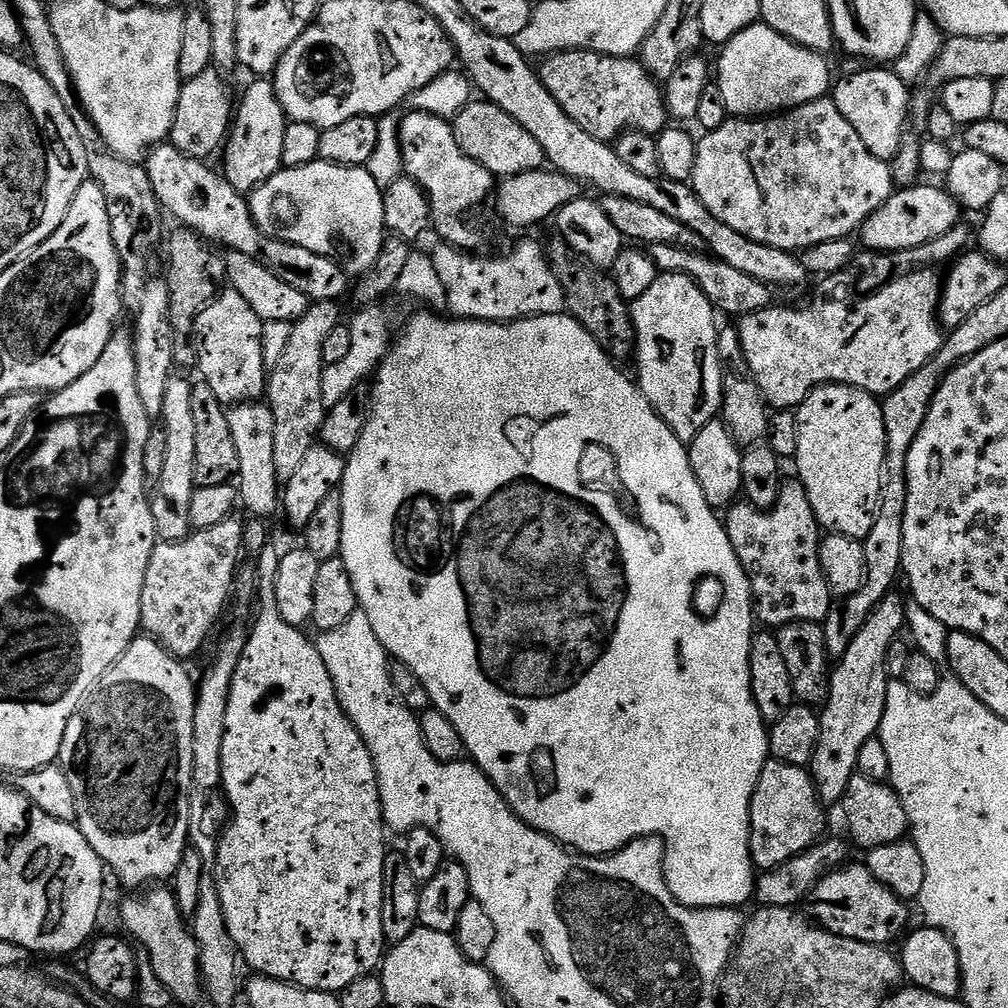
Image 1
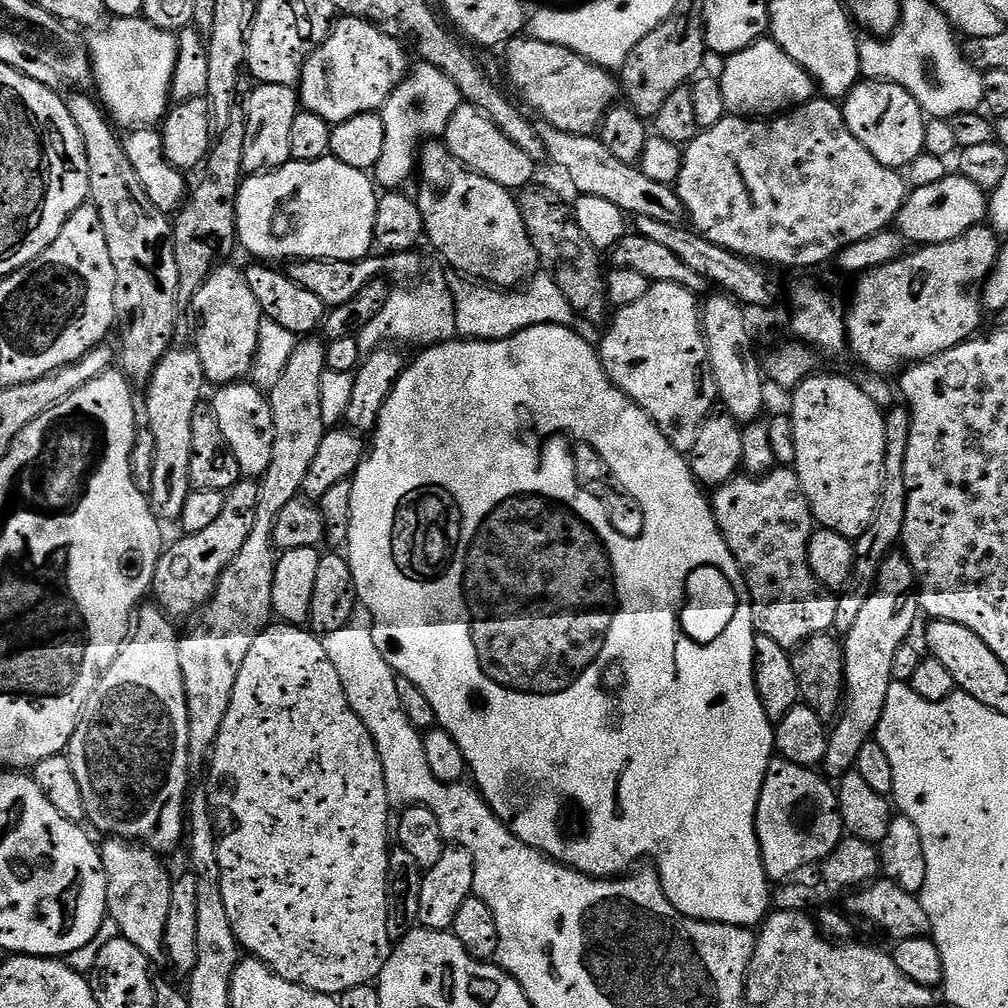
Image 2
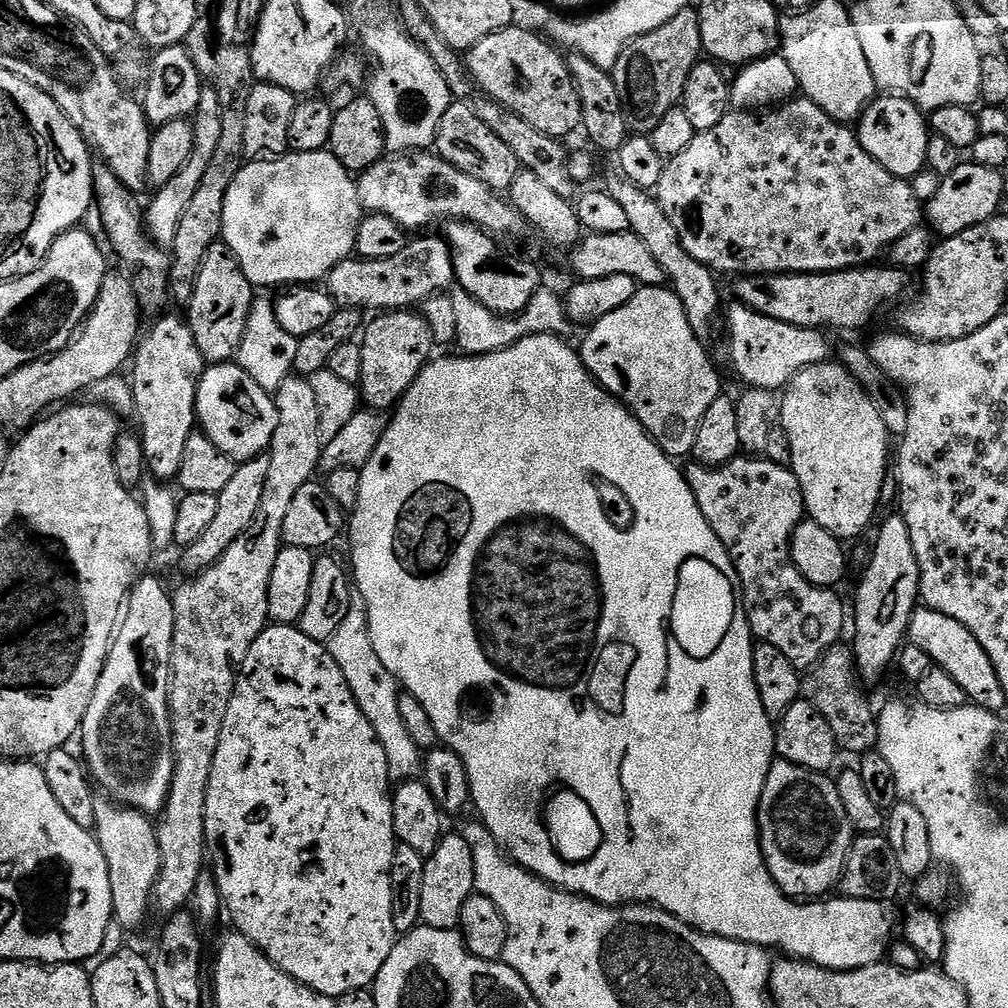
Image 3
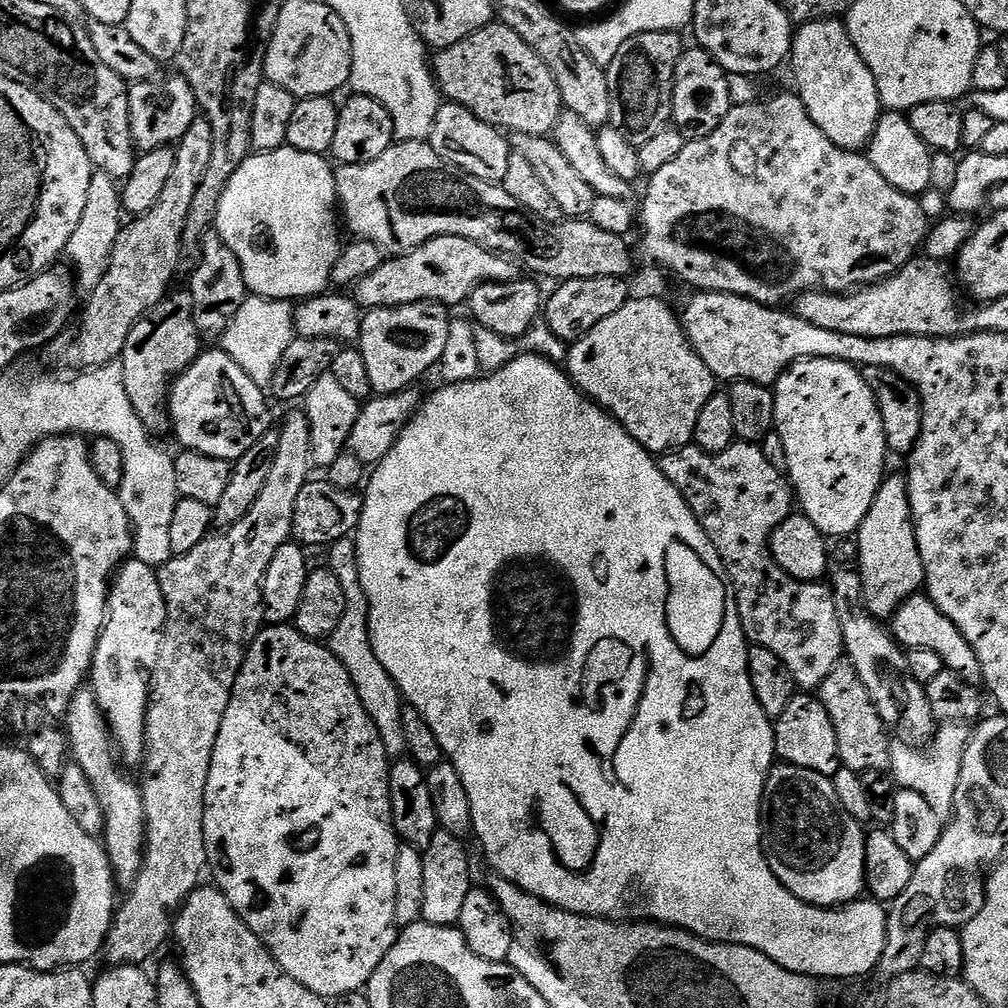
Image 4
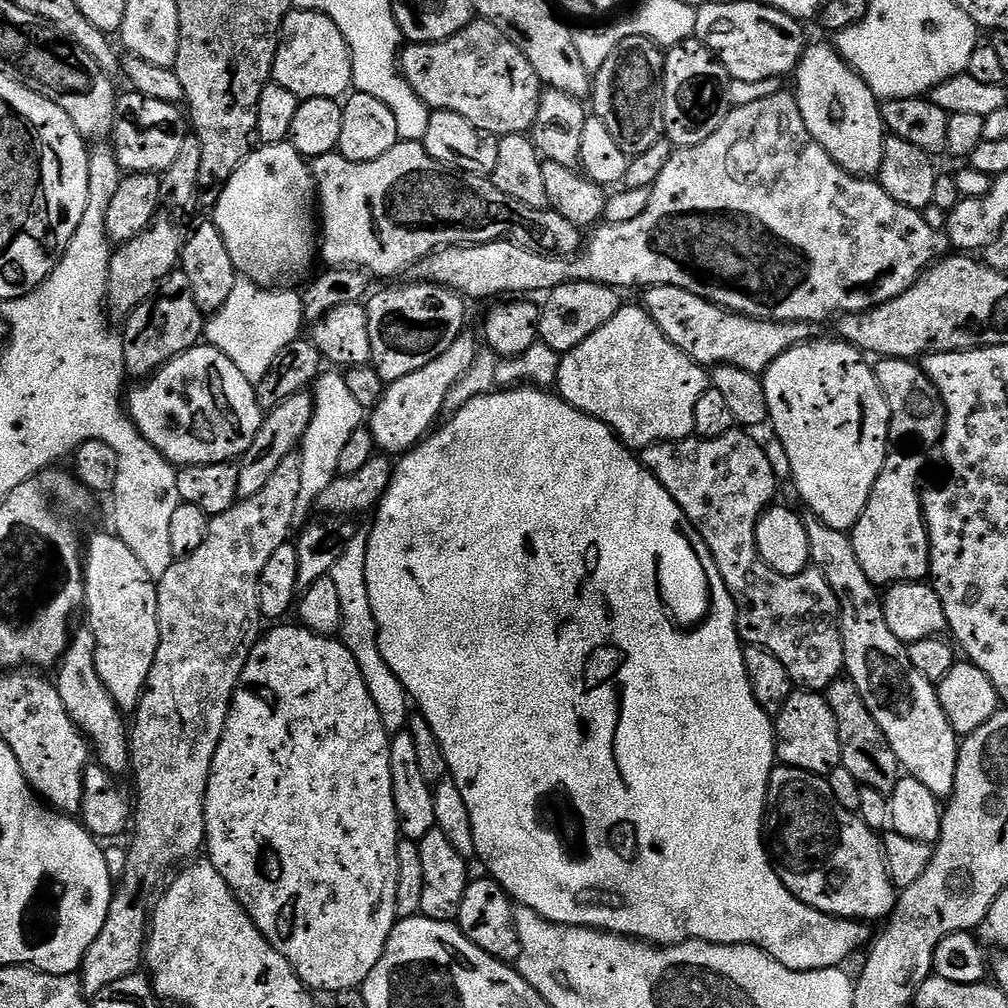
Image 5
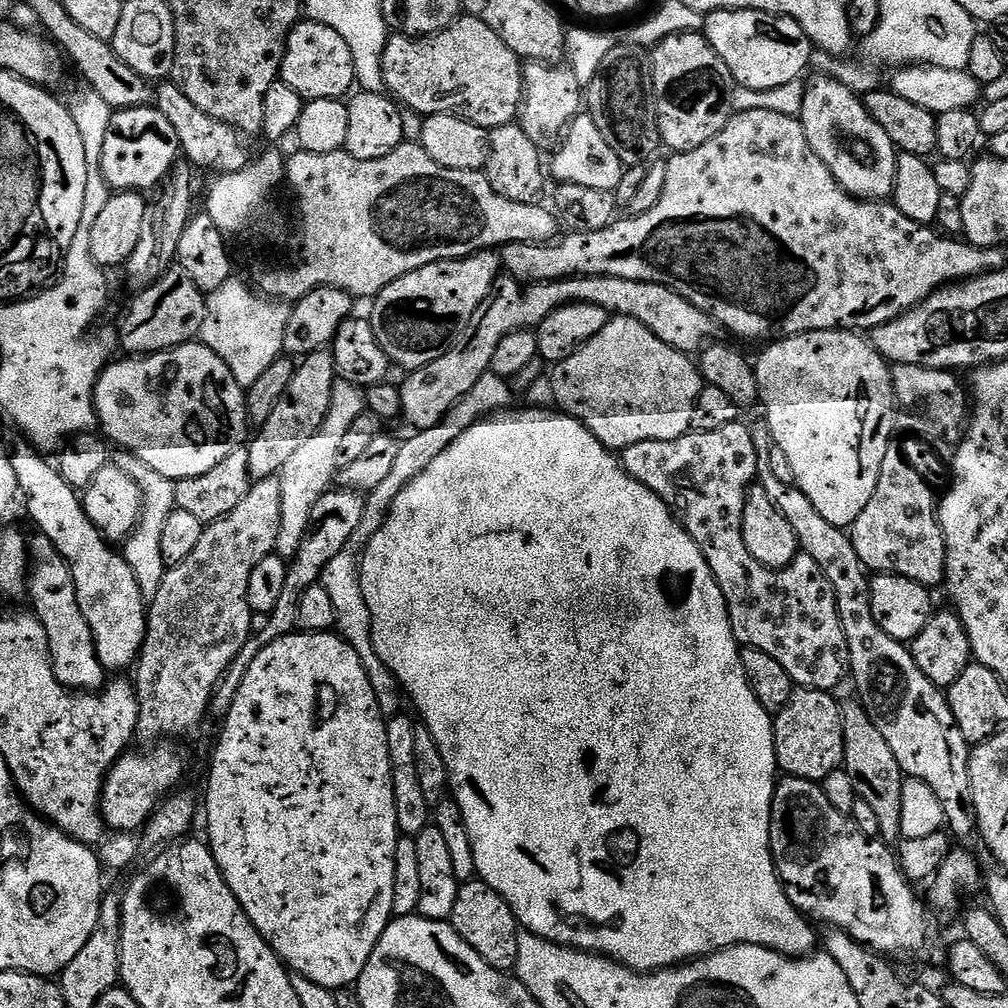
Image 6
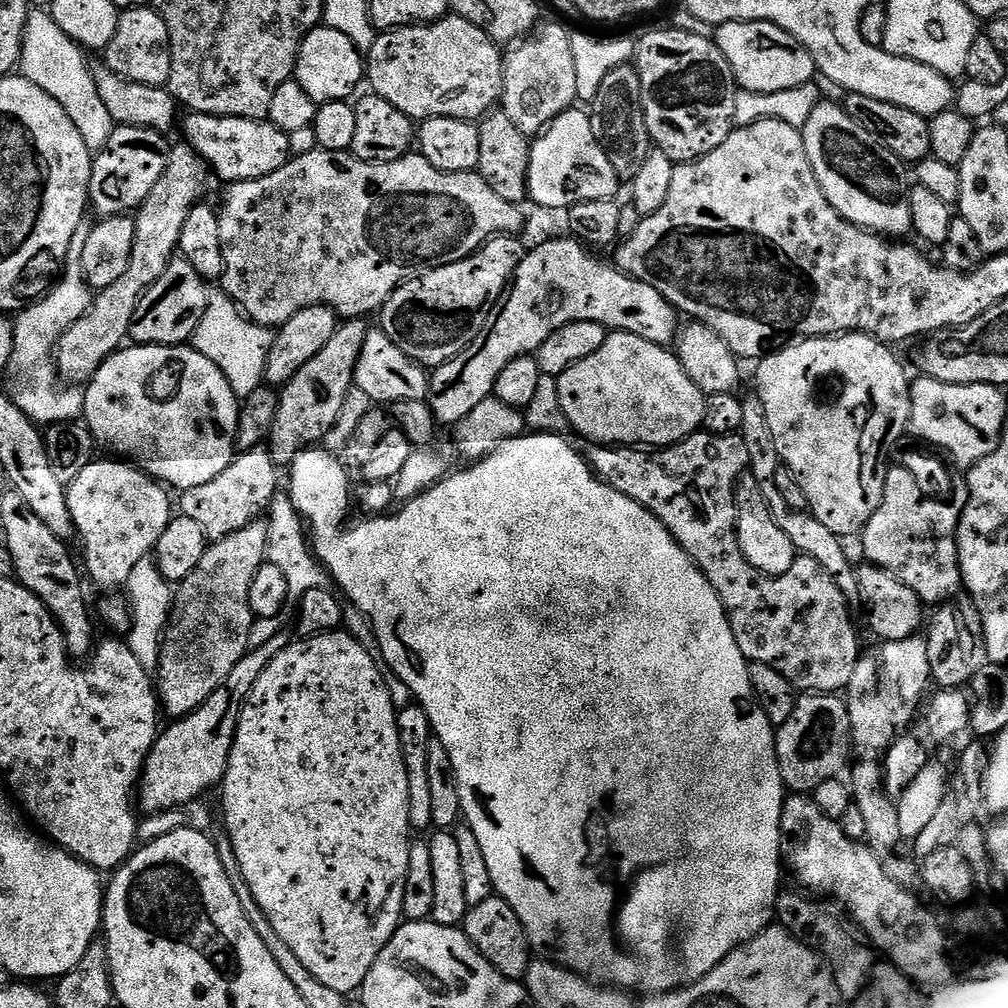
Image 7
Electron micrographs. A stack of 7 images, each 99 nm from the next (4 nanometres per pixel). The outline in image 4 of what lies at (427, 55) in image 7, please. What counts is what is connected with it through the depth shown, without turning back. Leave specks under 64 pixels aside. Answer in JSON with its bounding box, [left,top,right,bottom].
[430,22,565,136]

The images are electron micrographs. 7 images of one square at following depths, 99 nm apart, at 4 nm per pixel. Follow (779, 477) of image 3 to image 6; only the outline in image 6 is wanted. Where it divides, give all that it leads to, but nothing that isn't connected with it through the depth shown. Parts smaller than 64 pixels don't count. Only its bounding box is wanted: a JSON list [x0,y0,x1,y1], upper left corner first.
[622,422,850,692]

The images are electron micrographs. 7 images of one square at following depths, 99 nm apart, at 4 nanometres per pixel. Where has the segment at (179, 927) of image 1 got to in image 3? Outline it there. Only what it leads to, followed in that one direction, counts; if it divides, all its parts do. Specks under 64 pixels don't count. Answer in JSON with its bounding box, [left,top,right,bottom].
[94,794,160,928]

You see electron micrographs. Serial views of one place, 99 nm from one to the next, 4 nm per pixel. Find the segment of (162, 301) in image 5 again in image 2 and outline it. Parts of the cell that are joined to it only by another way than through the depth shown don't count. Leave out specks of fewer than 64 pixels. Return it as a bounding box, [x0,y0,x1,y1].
[142,347,206,522]

